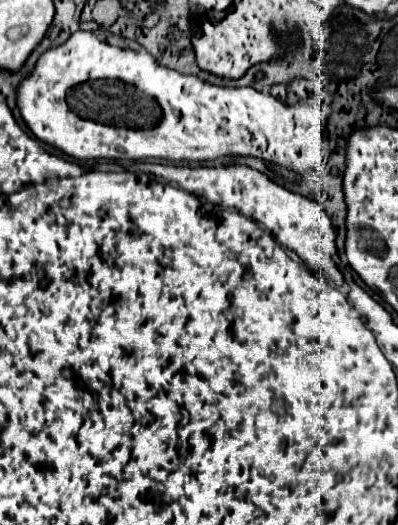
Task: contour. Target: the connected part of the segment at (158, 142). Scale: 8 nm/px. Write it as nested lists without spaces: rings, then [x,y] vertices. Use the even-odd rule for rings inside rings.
[[[99,28],[93,32],[77,30],[63,44],[49,48],[41,54],[35,68],[27,78],[21,80],[17,88],[17,106],[29,130],[43,142],[63,150],[65,154],[77,160],[91,158],[165,158],[165,160],[215,160],[219,156],[257,156],[267,162],[281,164],[291,170],[309,170],[321,162],[323,150],[323,130],[327,124],[329,110],[319,104],[319,100],[303,100],[295,106],[285,106],[277,98],[269,94],[261,94],[255,88],[231,88],[231,86],[215,86],[199,76],[179,74],[167,66],[161,66],[141,44],[135,40],[115,36],[107,28]],[[87,80],[121,80],[139,92],[153,96],[163,110],[161,120],[151,128],[115,128],[105,126],[101,122],[83,120],[77,114],[69,112],[65,94],[73,84],[81,84]]]

